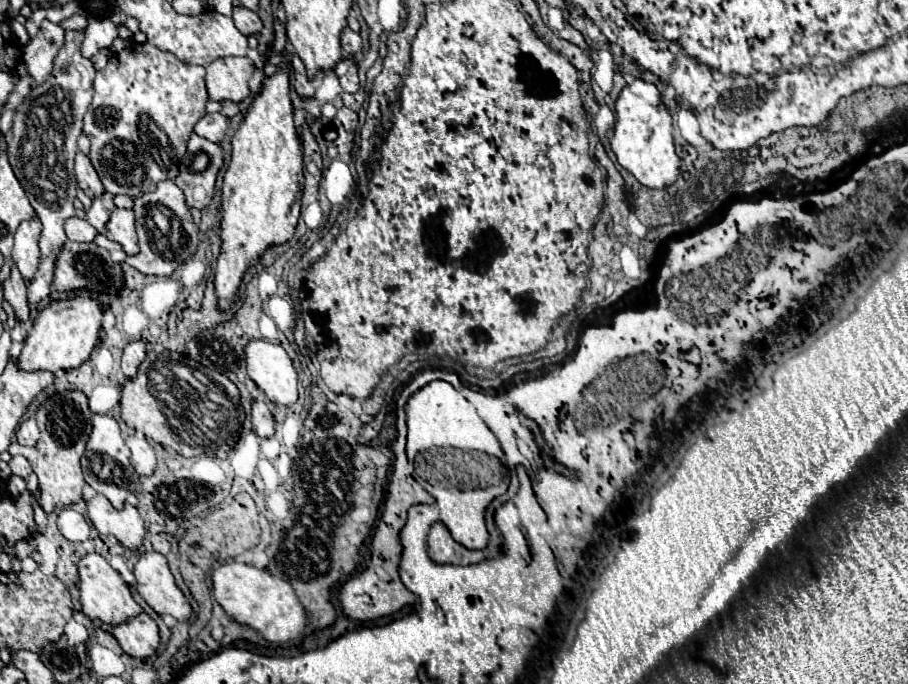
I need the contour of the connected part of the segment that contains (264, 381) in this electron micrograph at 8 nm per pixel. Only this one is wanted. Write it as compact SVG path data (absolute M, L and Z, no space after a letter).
M253 338L245 346L249 378L275 404L293 404L297 400L297 372L287 352L267 340Z

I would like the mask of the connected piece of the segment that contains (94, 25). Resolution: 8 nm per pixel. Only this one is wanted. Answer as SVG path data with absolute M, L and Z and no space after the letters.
M109 18L89 20L89 26L85 28L85 38L81 44L81 56L85 58L95 56L101 48L109 48L115 38L117 38L117 26Z

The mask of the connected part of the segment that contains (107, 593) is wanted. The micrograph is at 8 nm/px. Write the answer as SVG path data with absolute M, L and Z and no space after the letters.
M87 554L79 562L79 600L81 600L85 616L89 616L91 620L99 618L109 624L119 624L131 616L141 614L141 606L133 600L129 586L99 554Z

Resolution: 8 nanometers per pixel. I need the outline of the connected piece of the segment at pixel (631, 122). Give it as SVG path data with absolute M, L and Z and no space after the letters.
M645 80L629 82L615 102L615 128L611 136L611 150L617 162L631 172L647 188L665 188L679 176L679 158L673 148L671 114L661 102L655 84Z

